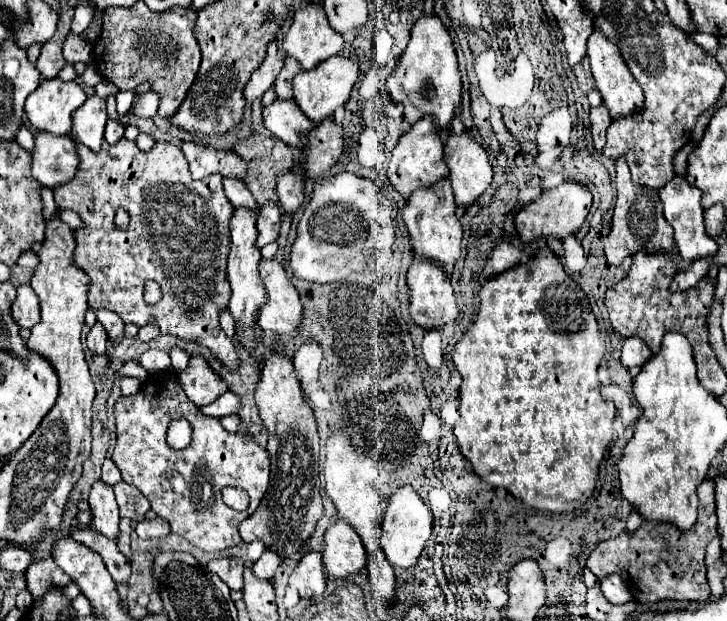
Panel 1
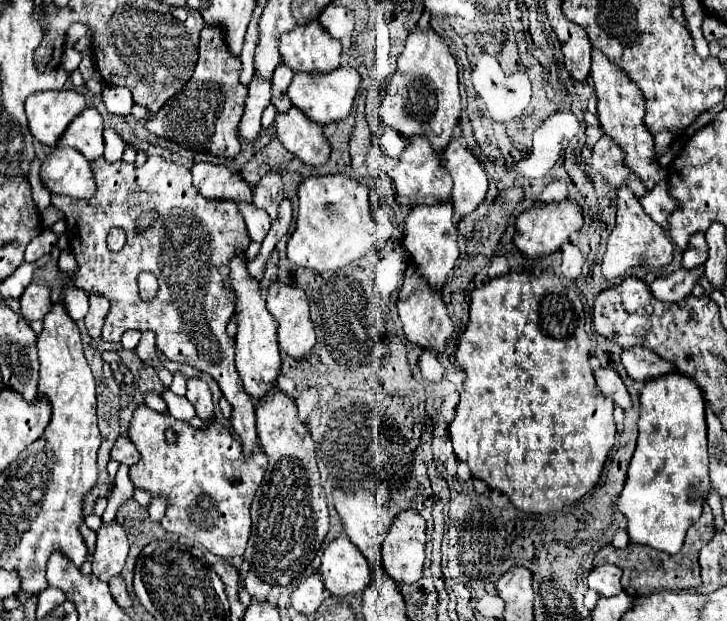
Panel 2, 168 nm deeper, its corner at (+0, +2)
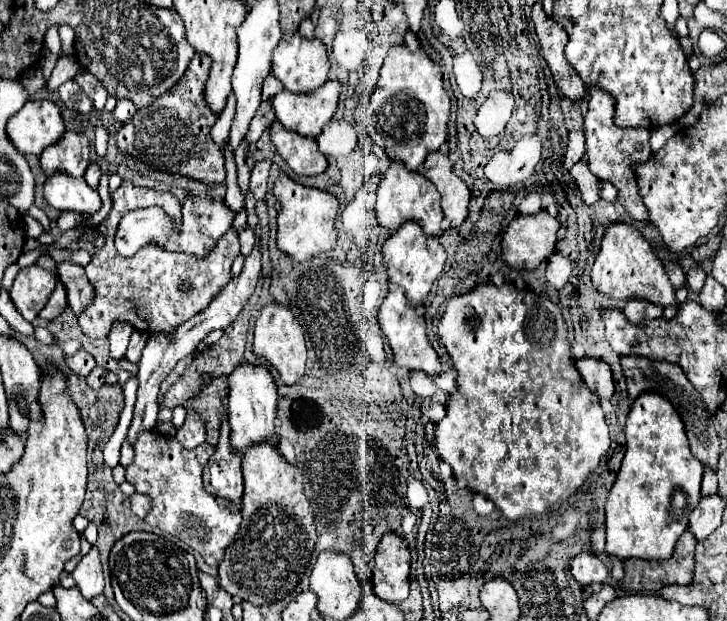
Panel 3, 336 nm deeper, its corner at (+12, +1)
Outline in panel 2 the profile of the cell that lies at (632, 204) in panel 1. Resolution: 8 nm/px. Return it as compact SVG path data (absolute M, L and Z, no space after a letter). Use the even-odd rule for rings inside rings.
M618 187L616 191L616 201L618 201L618 213L616 213L616 227L608 237L608 247L604 253L602 261L602 275L606 279L618 279L624 277L624 273L634 267L634 265L654 265L654 267L664 267L672 261L674 245L668 239L666 231L660 229L642 209L638 197L626 187Z

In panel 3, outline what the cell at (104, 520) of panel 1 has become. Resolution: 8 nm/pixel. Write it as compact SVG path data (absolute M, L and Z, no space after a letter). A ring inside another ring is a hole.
M94 546L80 560L80 564L74 568L72 578L76 580L76 586L80 588L80 592L82 592L82 596L86 600L92 600L94 596L102 594L102 590L104 590L104 578L102 578L100 554L98 554L98 550Z

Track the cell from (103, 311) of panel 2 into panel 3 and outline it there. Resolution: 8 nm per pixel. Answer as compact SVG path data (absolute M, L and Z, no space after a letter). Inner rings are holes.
M64 260L56 264L56 272L60 276L60 282L66 288L70 308L74 310L74 314L80 314L84 306L92 302L92 284L84 276L84 268L80 264Z

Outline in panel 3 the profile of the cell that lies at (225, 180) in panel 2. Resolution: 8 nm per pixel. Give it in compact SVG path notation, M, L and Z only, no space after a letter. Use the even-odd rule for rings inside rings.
M186 196L186 202L182 206L181 231L175 231L172 219L162 208L158 206L138 208L128 212L120 220L118 232L116 232L116 248L118 248L120 256L130 258L142 246L154 242L154 244L158 244L158 246L162 246L170 252L186 252L186 254L192 254L196 258L206 258L214 250L218 240L228 232L232 222L234 222L234 212L226 204L206 200L206 198L198 198L198 196Z

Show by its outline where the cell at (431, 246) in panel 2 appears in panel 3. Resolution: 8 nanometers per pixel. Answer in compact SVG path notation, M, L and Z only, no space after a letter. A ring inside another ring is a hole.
M406 222L406 226L396 230L396 234L392 234L382 248L382 264L386 266L388 280L404 288L410 306L420 306L426 300L432 284L442 274L444 260L446 252L438 238L424 238L424 232L416 226L416 222Z

